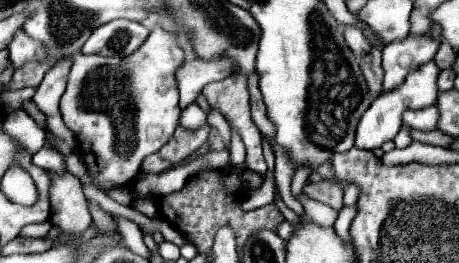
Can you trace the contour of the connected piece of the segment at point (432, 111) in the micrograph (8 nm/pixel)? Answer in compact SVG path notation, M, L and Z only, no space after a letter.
M435 106L423 108L423 110L409 110L403 114L403 122L409 124L415 130L421 132L431 132L437 130L437 122L439 122L439 110Z

